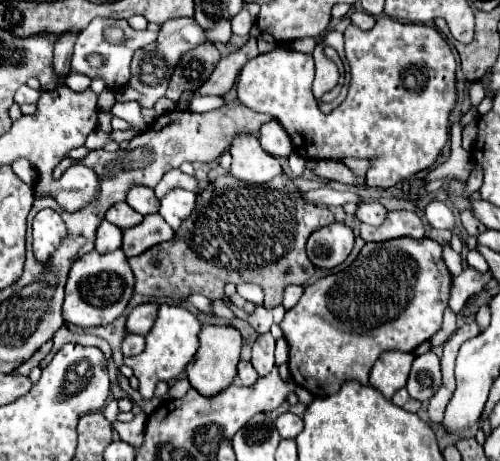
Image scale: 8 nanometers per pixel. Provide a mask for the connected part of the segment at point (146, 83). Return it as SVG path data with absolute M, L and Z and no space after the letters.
M184 17L184 19L170 19L166 21L162 27L160 27L160 33L158 33L158 39L156 43L152 43L150 47L144 47L140 49L134 59L132 59L132 77L130 77L130 87L136 89L140 93L140 99L138 103L142 107L154 107L154 103L166 93L166 87L168 87L168 81L172 77L172 69L176 67L178 59L182 53L198 47L200 43L204 43L206 37L204 37L204 31L202 27L198 27L198 23L190 17Z

